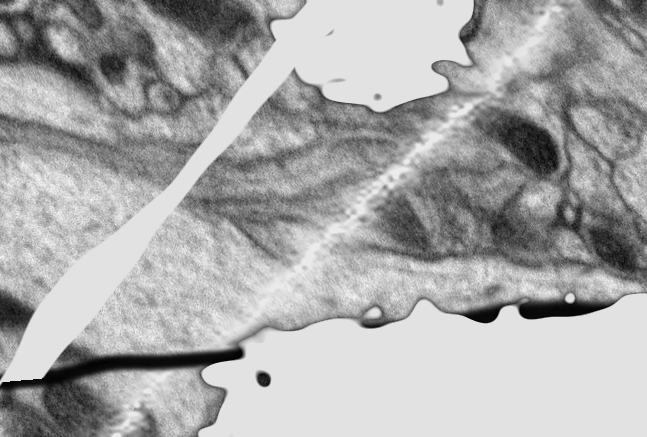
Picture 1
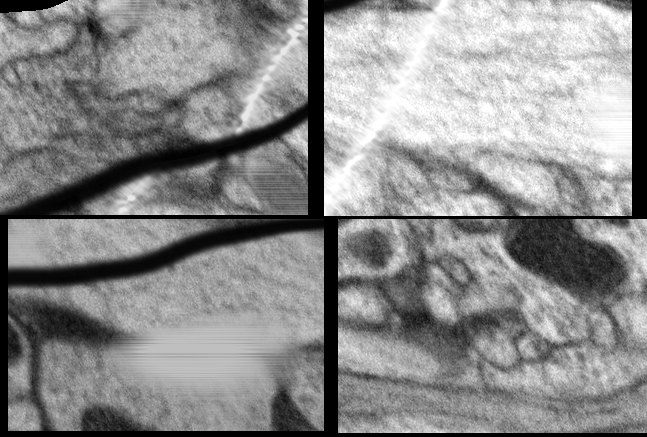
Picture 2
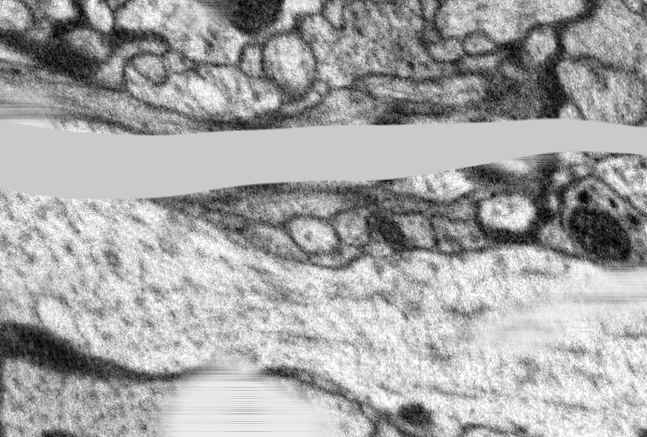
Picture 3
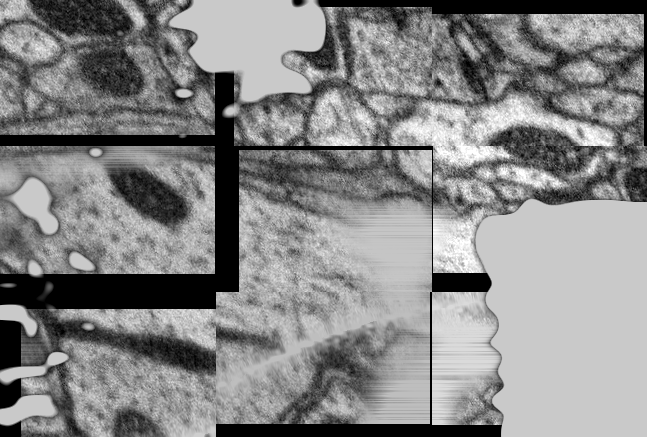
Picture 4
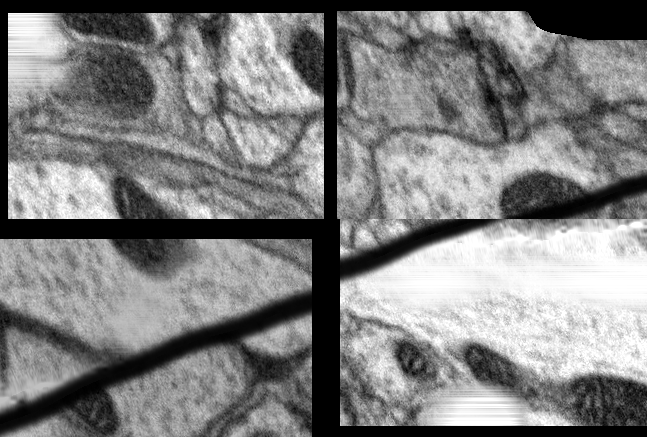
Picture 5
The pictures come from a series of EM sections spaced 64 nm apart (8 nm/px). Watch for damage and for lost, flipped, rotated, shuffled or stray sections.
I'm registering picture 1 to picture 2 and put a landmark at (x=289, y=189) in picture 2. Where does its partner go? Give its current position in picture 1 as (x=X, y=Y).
(x=618, y=242)

